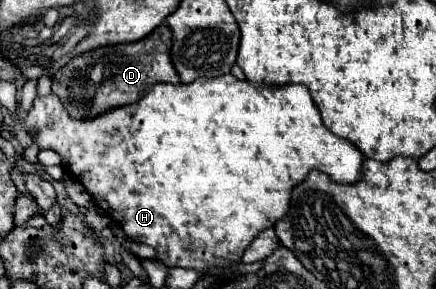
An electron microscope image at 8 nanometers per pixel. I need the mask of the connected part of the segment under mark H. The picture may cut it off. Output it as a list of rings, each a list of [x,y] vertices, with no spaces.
[[[225,73],[219,77],[207,77],[203,81],[193,81],[193,83],[179,83],[179,85],[163,85],[159,81],[159,85],[153,85],[151,91],[139,99],[139,103],[123,105],[119,109],[111,109],[111,113],[101,113],[99,117],[89,117],[79,121],[67,115],[65,105],[59,101],[59,97],[55,97],[55,93],[37,95],[31,111],[25,117],[25,127],[39,149],[51,149],[61,155],[61,165],[65,167],[65,171],[85,187],[95,207],[101,209],[107,217],[111,217],[127,233],[129,239],[157,249],[157,259],[167,265],[197,269],[197,271],[203,271],[207,267],[227,267],[233,261],[241,261],[247,245],[255,239],[255,235],[265,227],[273,227],[287,213],[291,189],[297,183],[301,183],[311,169],[319,169],[327,173],[337,183],[355,183],[361,177],[361,163],[365,159],[365,155],[355,145],[351,145],[351,141],[339,139],[323,125],[319,109],[313,103],[309,89],[305,85],[289,83],[289,85],[265,87],[265,85],[253,85],[247,79],[237,79],[231,73]]]

